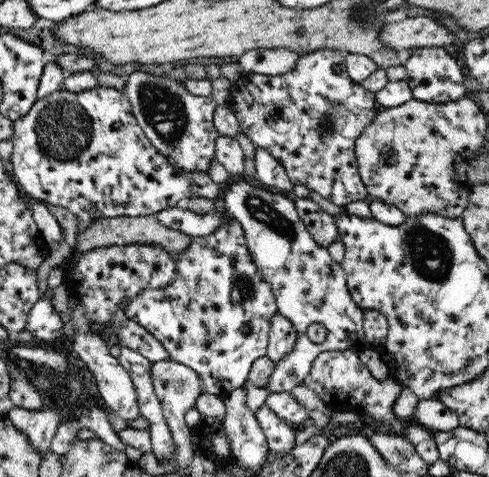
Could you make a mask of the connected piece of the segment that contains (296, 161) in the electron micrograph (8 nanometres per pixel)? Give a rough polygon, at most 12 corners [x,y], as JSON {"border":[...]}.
{"border":[[345,52],[244,73],[227,106],[290,180],[368,201],[355,140],[379,112]]}

